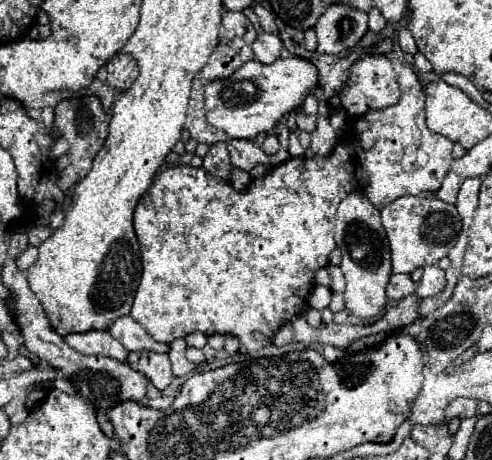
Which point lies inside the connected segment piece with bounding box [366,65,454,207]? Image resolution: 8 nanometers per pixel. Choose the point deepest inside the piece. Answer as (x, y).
(408, 159)

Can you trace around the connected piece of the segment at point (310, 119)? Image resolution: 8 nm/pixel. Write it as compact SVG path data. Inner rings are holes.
M302 107L296 109L296 125L298 125L298 129L304 129L304 131L312 133L314 131L314 123L316 123L316 117L314 115L304 113Z

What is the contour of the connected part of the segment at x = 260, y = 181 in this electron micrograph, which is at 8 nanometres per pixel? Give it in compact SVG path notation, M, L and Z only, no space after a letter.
M338 137L338 143L328 155L314 155L314 157L290 157L284 163L274 165L268 173L262 177L256 177L246 189L238 191L228 181L220 181L218 177L212 177L204 167L192 167L192 165L170 165L162 169L146 195L140 197L136 209L134 209L134 231L138 241L142 243L142 275L140 283L134 295L130 317L138 321L156 341L172 343L174 339L186 337L190 333L204 333L204 335L234 335L240 339L240 353L256 351L260 345L254 343L254 335L264 335L270 343L276 335L276 331L284 323L292 323L304 309L308 307L308 295L314 287L314 275L318 269L330 265L330 253L336 249L334 241L334 219L336 219L336 207L348 193L362 191L366 181L362 181L362 167L356 157L356 137Z

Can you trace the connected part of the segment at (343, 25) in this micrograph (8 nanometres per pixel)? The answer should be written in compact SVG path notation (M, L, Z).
M332 3L326 13L318 19L316 27L314 27L316 35L318 35L318 53L342 53L354 45L360 43L360 39L364 37L364 33L368 31L368 13L354 9L350 5L342 5L342 3Z

